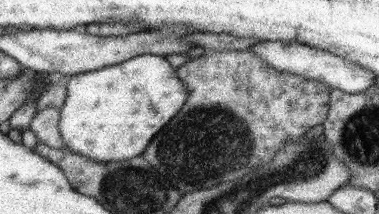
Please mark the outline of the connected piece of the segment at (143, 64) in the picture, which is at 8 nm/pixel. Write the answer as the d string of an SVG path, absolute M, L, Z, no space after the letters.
M142 54L116 65L67 78L67 97L60 109L59 129L69 151L99 163L132 159L146 151L154 135L164 129L188 99L188 88L166 56Z

